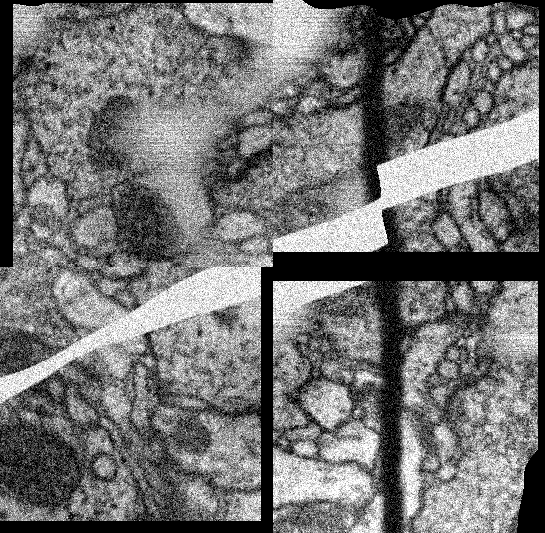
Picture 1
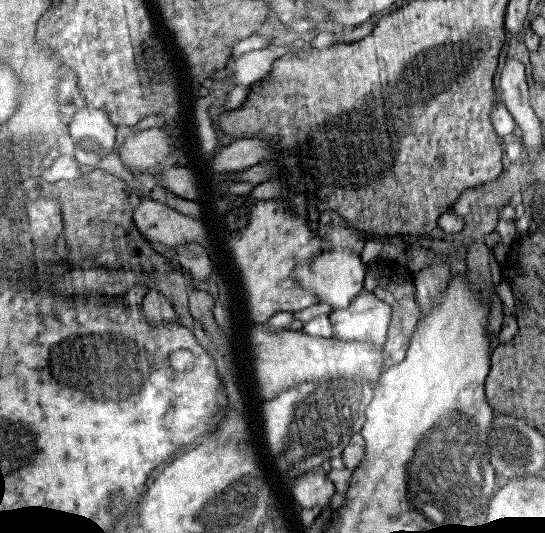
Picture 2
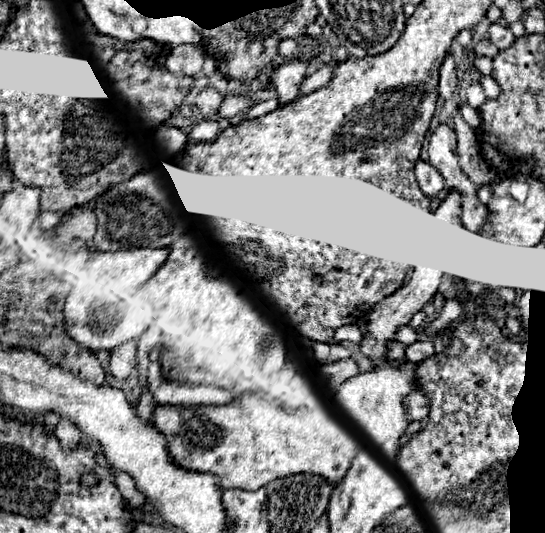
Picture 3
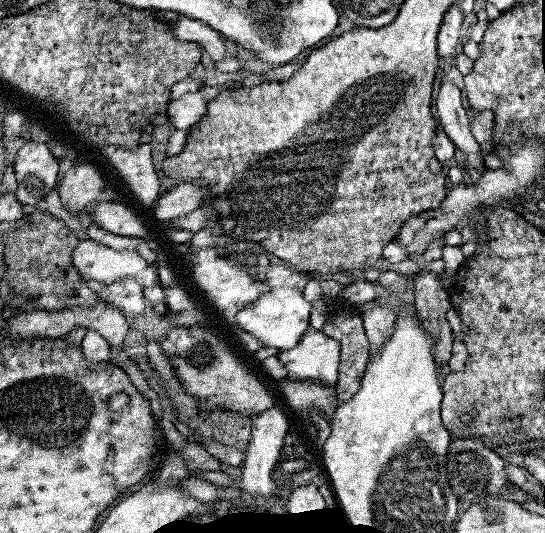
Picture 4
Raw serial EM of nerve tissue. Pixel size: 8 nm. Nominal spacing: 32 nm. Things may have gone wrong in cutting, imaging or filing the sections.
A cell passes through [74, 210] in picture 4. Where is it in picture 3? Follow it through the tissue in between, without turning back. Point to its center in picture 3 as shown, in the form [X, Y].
[81, 224]

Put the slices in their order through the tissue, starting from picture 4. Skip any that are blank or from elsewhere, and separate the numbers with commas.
4, 2, 1, 3

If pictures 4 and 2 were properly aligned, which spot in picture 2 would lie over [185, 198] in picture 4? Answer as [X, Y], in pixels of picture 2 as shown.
[244, 153]

